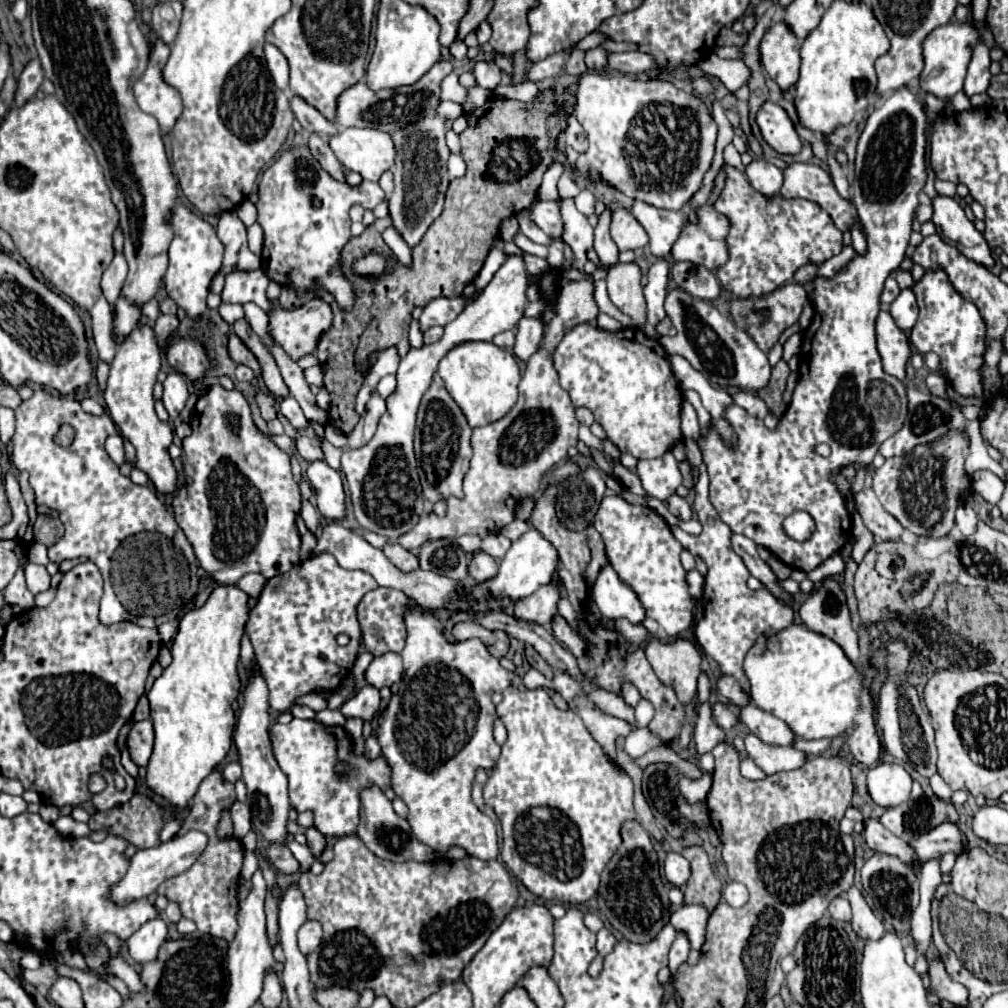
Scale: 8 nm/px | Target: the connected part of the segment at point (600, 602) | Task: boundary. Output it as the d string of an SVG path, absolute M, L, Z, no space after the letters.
M608 563L600 569L594 587L592 597L606 619L620 619L626 617L630 623L638 625L644 619L644 607L634 593L634 589L620 579L620 575L614 571L614 567Z

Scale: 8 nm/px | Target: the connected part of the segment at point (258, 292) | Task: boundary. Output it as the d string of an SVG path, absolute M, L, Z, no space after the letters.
M262 269L256 271L234 271L226 275L222 301L226 303L248 303L254 301L264 311L272 311L272 303L266 297L270 279Z

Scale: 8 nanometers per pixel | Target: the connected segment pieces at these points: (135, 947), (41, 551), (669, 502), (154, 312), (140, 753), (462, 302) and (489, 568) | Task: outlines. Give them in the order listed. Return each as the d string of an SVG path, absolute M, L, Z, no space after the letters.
M152 919L146 925L142 925L126 943L132 959L136 963L150 963L158 957L160 945L166 941L166 921Z
M32 543L32 545L30 545L30 551L28 551L28 561L30 561L30 563L40 563L40 565L48 565L46 545L42 545L42 543Z
M670 495L664 503L666 503L668 511L670 511L672 515L676 515L678 519L688 521L688 519L692 517L692 507L686 503L686 499L682 499L682 497L678 497L678 495Z
M155 298L148 301L148 303L138 305L138 309L140 309L140 313L142 313L142 315L148 317L148 319L152 321L157 320L159 316L159 304Z
M138 721L132 725L130 733L128 733L128 753L130 759L138 765L138 767L146 767L150 755L152 755L152 745L154 745L154 731L152 731L152 721Z
M474 293L474 295L470 295L470 297L458 295L458 297L452 297L452 299L448 299L448 297L438 297L438 299L430 301L430 303L422 309L420 331L426 331L426 329L430 329L430 327L434 327L434 325L440 325L440 327L448 325L448 323L454 321L454 319L462 313L462 309L464 309L468 303L472 303L476 297L478 297L478 293Z
M478 551L478 553L474 553L472 563L468 565L468 573L474 581L486 581L486 579L494 577L494 573L498 573L498 563L488 553Z

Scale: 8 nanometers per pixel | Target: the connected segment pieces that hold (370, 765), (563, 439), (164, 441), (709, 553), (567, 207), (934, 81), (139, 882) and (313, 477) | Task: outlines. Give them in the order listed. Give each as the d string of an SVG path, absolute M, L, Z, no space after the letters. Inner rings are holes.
M292 719L288 725L274 723L270 727L270 743L280 769L288 777L292 807L296 811L308 811L308 809L314 811L314 827L324 835L344 837L356 833L360 811L358 793L362 785L374 783L382 789L390 785L390 767L386 765L384 757L378 757L374 761L368 761L366 757L354 757L350 737L348 737L348 751L346 747L340 749L336 735L318 721ZM338 763L350 765L348 777L342 777L336 771Z
M592 279L572 281L558 291L554 317L544 325L544 335L538 351L528 359L528 367L518 385L518 401L512 411L500 421L476 427L472 433L472 461L470 471L464 477L464 499L450 497L448 513L444 517L428 515L404 537L398 539L406 549L416 549L428 539L456 539L466 533L488 535L500 531L514 519L514 509L520 499L532 497L542 475L560 459L566 457L568 447L578 443L578 419L574 415L572 401L568 393L560 387L558 371L554 367L552 355L562 341L562 337L580 323L596 319L598 307L592 299Z
M138 325L118 345L116 357L110 365L110 377L108 387L104 391L104 399L108 405L108 415L120 429L120 435L136 447L136 467L148 473L156 491L174 493L178 475L168 455L168 447L172 445L172 429L168 423L162 423L156 417L152 397L152 387L156 383L158 371L160 371L160 347L156 343L154 331L148 325Z
M704 461L700 463L698 471L700 471L698 483L694 485L694 491L696 491L694 511L698 513L698 519L700 519L704 531L698 537L694 537L694 535L684 533L682 529L672 529L672 533L680 541L680 545L684 549L688 549L692 555L700 555L708 565L706 583L704 583L704 597L708 597L708 603L706 603L704 617L696 625L696 639L702 645L702 649L718 661L722 673L732 675L740 683L742 691L746 695L750 695L750 681L742 667L746 653L754 647L758 637L762 637L762 635L772 637L778 631L790 627L794 623L794 609L792 609L792 605L774 597L768 589L758 589L758 591L748 589L746 581L750 577L750 571L746 569L744 561L732 551L732 547L730 547L732 531L718 517L716 509L712 507L712 503L708 499L708 471L706 471Z
M562 199L560 203L562 217L564 217L564 231L562 240L572 247L576 257L576 269L582 271L586 263L586 251L592 247L592 235L594 229L588 223L588 217L584 217L574 203L574 199Z
M954 21L934 29L934 33L930 33L930 37L924 41L924 71L920 75L920 89L934 93L940 99L950 99L954 93L958 93L966 77L966 67L972 59L972 51L978 43L982 43L982 35L972 23Z
M190 829L186 831L184 835L176 835L174 839L166 841L166 843L160 843L158 847L150 847L150 849L140 849L132 861L130 861L130 869L128 873L124 875L124 879L112 889L112 901L120 903L120 905L126 905L128 901L134 901L134 899L140 899L140 897L148 897L152 895L158 885L170 877L176 877L184 871L188 871L196 861L198 857L204 853L208 845L208 837L206 833L202 831L196 831L196 829Z
M324 459L310 461L306 469L306 479L314 485L318 509L328 519L344 517L344 489L342 477L336 469L332 469Z

